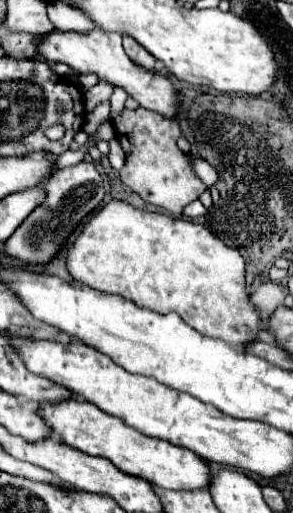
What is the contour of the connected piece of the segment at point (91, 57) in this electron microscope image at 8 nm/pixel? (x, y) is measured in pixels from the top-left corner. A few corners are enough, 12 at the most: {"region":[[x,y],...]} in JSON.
{"region":[[54,29],[36,55],[122,87],[174,119],[170,79],[142,71],[118,33]]}

